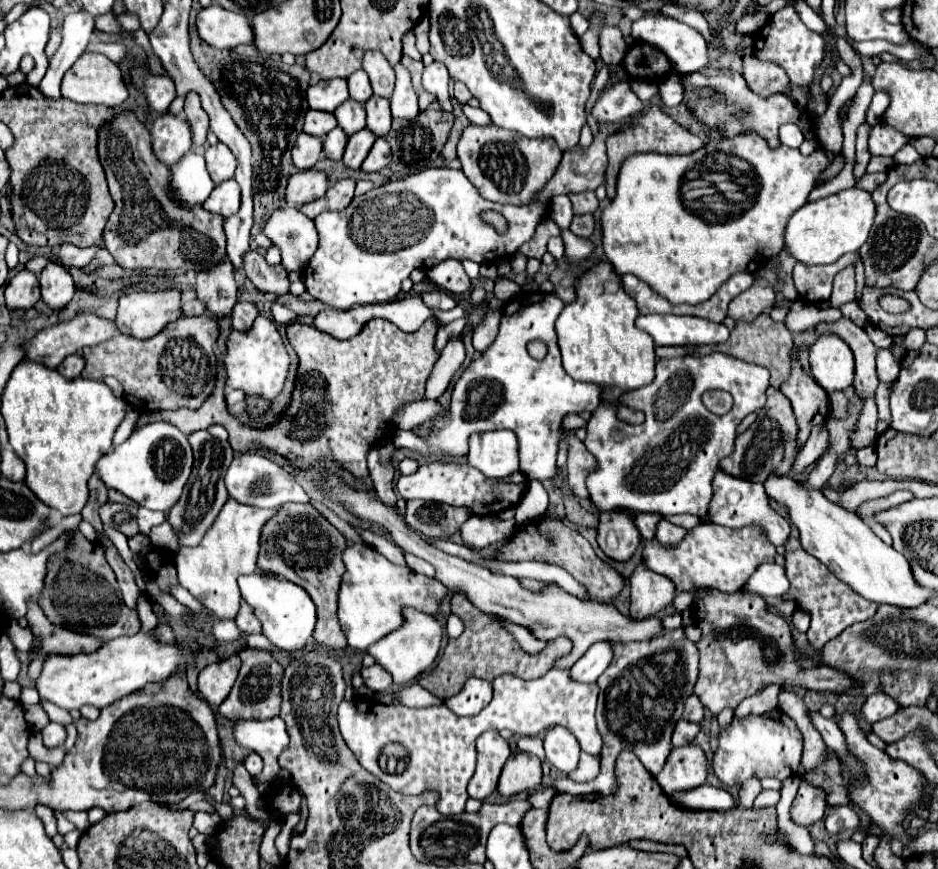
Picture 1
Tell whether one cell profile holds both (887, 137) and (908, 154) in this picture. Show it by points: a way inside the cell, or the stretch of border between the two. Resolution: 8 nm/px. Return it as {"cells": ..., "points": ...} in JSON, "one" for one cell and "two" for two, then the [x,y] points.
{"cells":"two","points":[[893,157],[895,153],[898,153],[908,142],[910,142]]}

